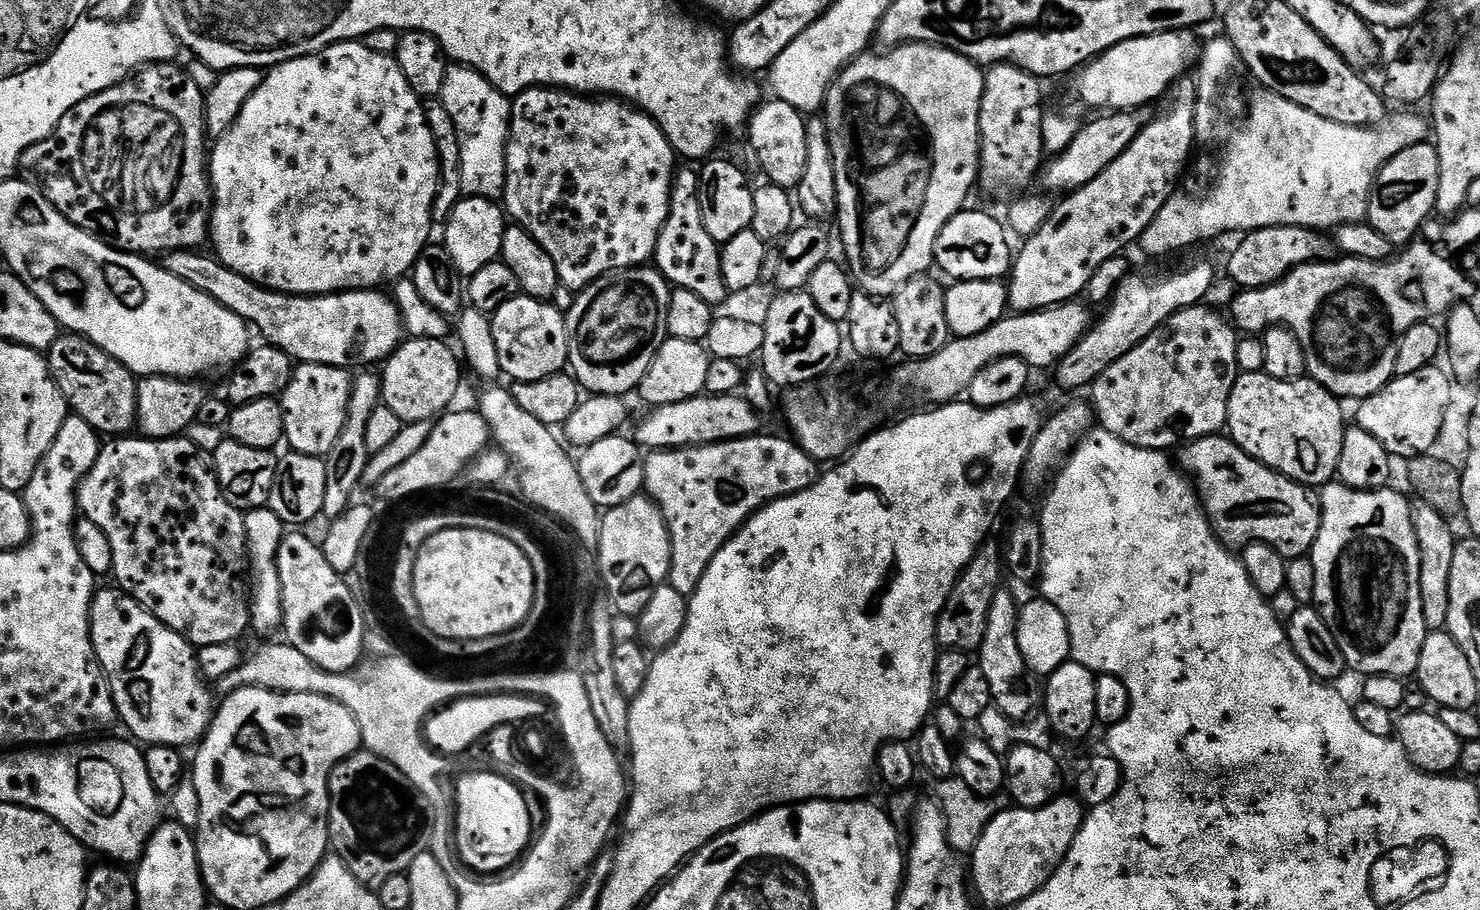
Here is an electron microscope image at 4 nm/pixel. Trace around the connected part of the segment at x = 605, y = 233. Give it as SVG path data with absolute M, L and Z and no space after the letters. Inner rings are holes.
M527 88L511 101L512 121L508 131L508 149L506 150L506 174L504 175L504 195L502 207L509 217L512 216L519 227L524 228L554 258L558 266L558 278L565 289L579 294L589 288L593 282L611 272L621 272L623 268L639 268L647 265L656 255L660 231L668 220L668 211L672 201L672 185L678 171L678 157L671 142L662 129L639 108L615 98L589 98L567 90L554 88Z

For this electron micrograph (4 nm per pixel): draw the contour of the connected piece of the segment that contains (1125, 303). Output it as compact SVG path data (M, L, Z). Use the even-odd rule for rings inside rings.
M1196 264L1193 268L1180 268L1177 272L1172 272L1169 276L1160 276L1155 280L1152 276L1128 276L1116 288L1116 297L1112 300L1112 305L1108 308L1108 313L1099 320L1098 323L1081 340L1072 347L1060 363L1055 365L1056 380L1065 388L1072 392L1075 388L1087 389L1102 373L1118 358L1125 356L1134 346L1138 346L1154 330L1162 327L1174 313L1180 312L1183 308L1195 308L1201 303L1200 300L1212 288L1212 283L1216 280L1216 272L1208 264Z

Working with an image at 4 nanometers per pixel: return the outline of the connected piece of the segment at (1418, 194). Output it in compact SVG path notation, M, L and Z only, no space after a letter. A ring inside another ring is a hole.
M1435 143L1415 144L1390 162L1376 176L1372 196L1368 200L1367 223L1378 234L1386 234L1394 246L1407 245L1421 226L1435 213L1438 198L1438 154Z

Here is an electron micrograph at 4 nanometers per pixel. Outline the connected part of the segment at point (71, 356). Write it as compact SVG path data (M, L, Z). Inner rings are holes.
M61 334L46 353L48 368L69 409L81 416L95 432L120 438L138 424L140 399L136 396L137 377L122 362L106 354L84 336Z

